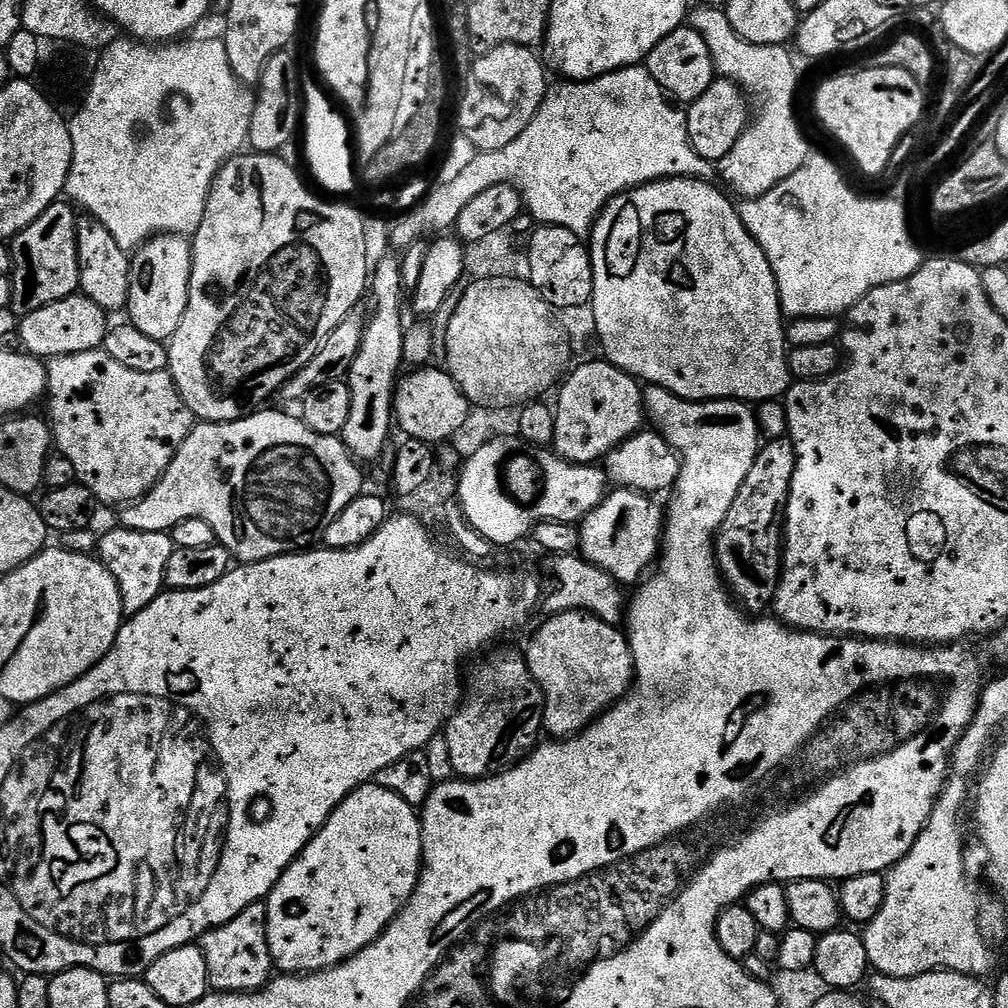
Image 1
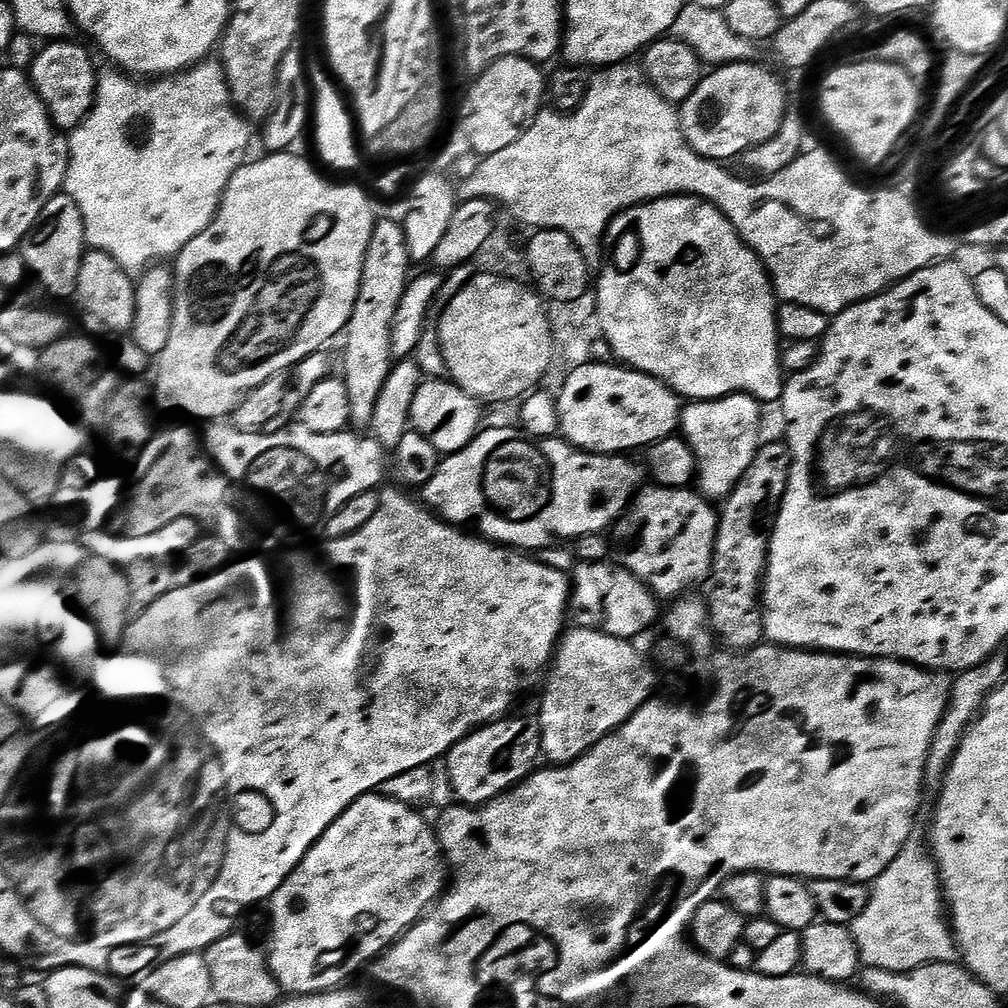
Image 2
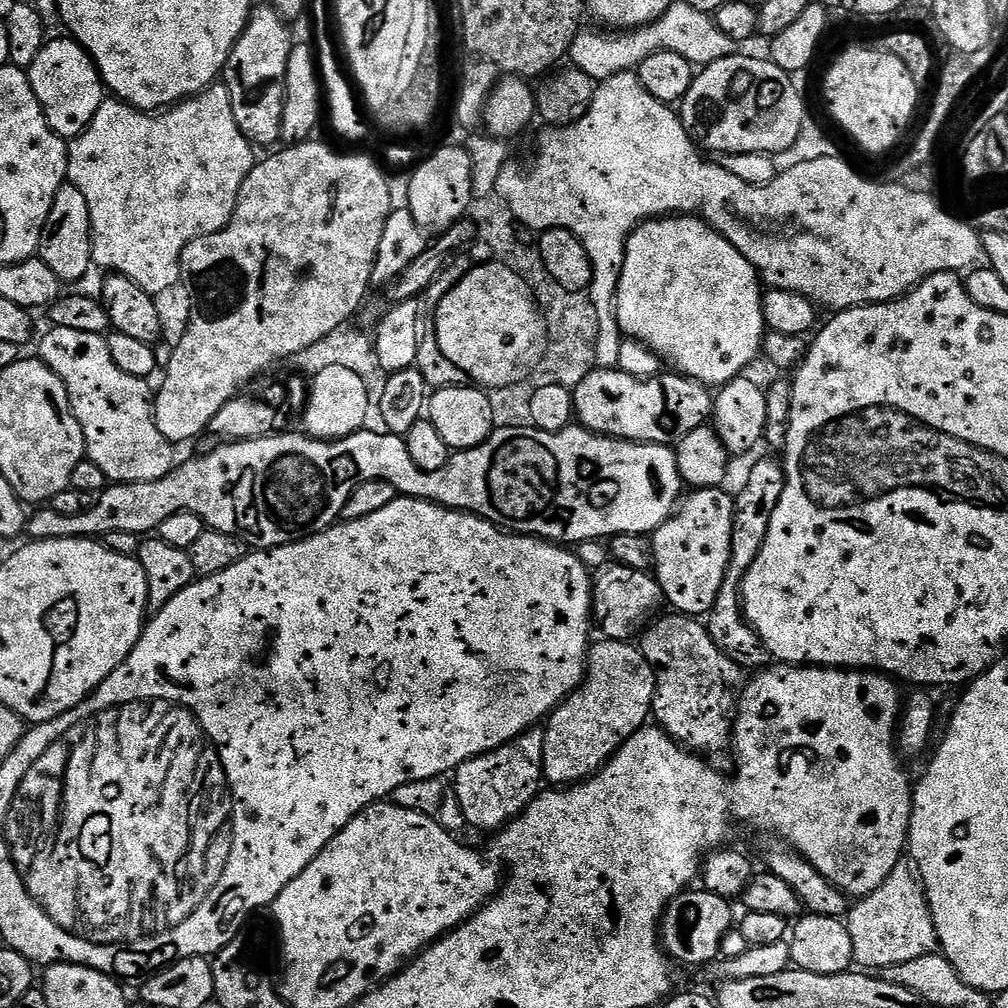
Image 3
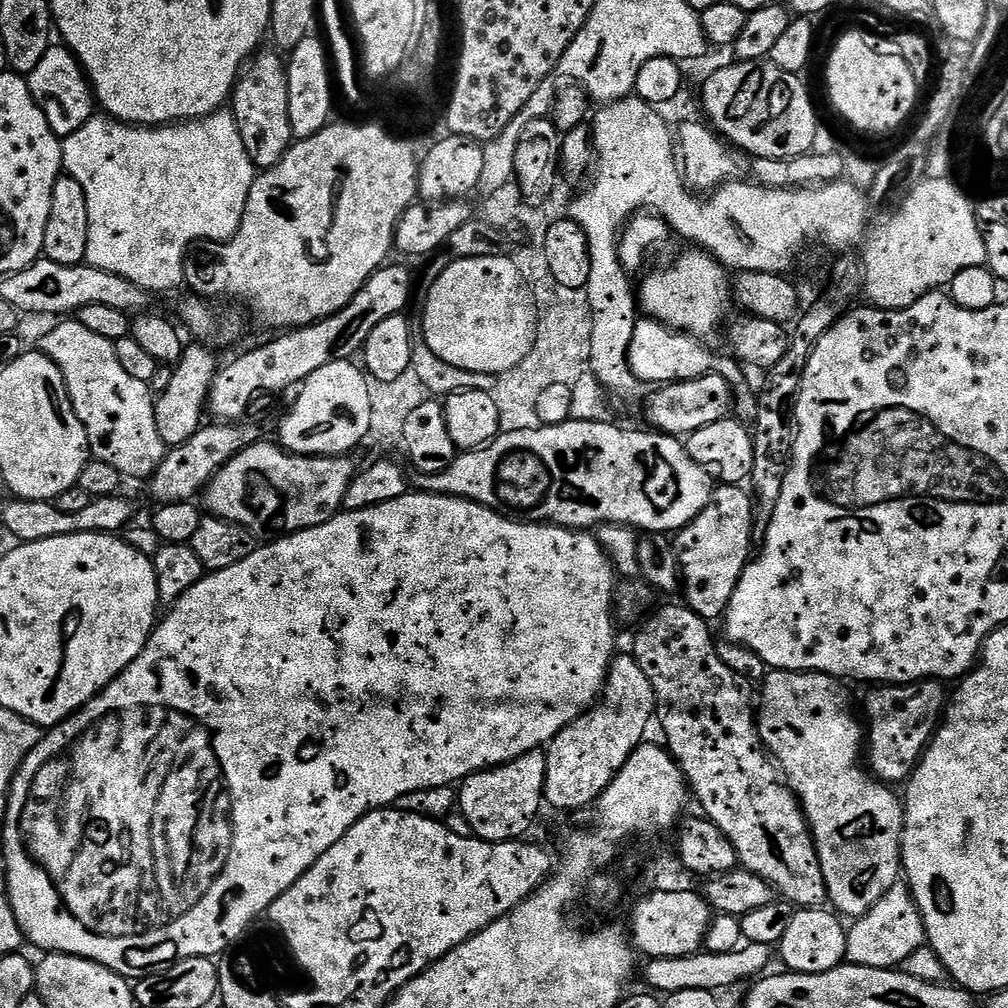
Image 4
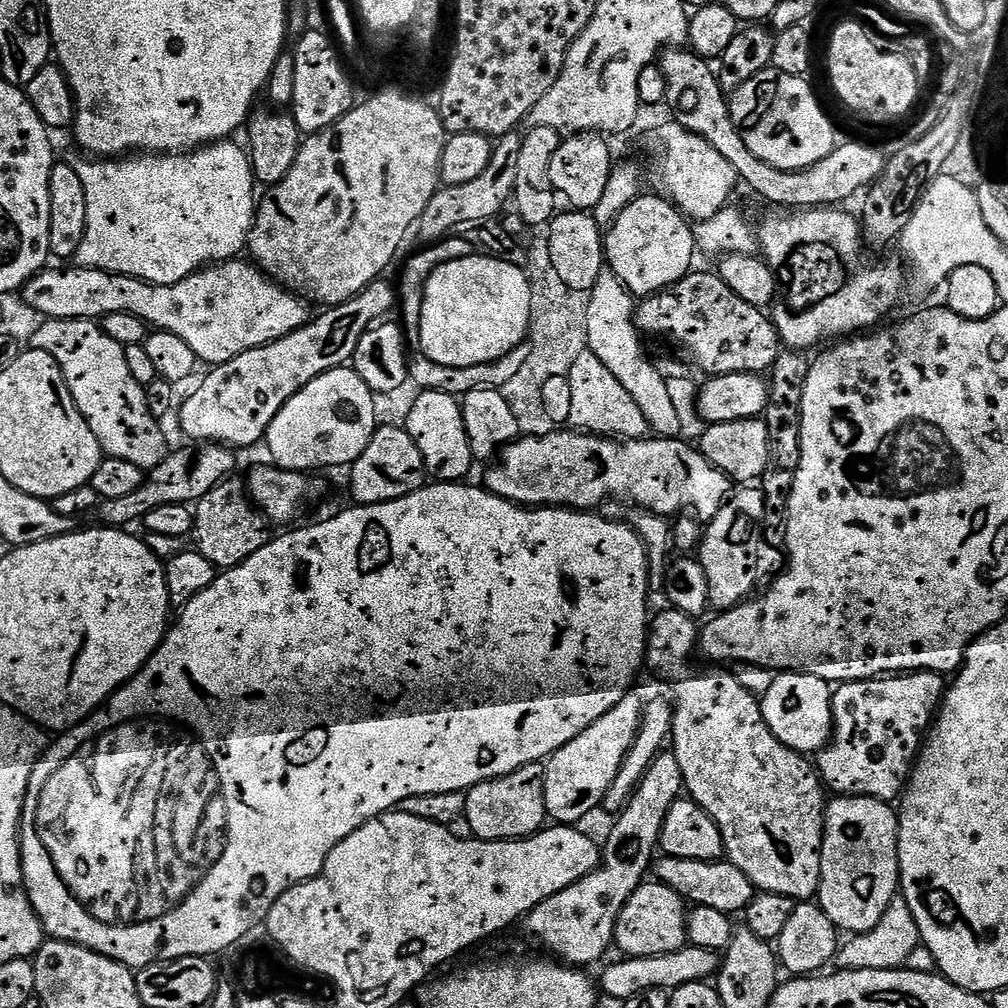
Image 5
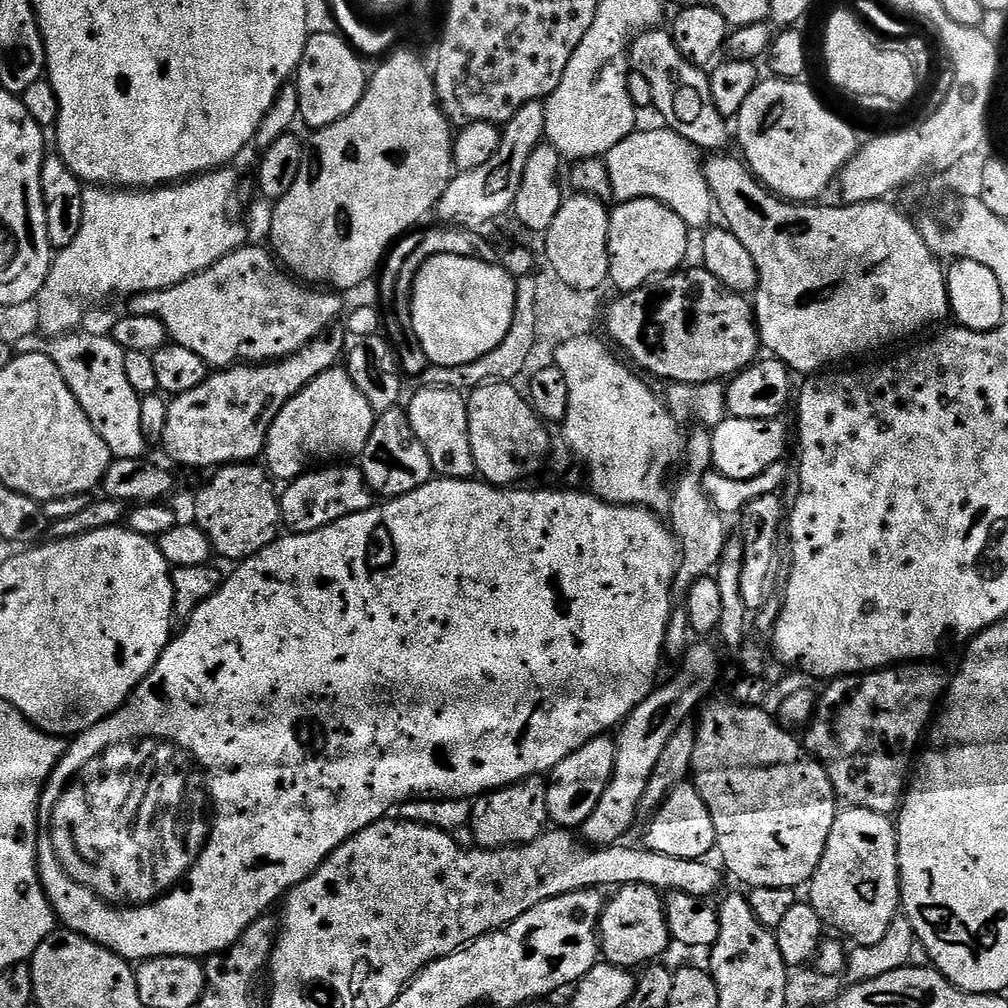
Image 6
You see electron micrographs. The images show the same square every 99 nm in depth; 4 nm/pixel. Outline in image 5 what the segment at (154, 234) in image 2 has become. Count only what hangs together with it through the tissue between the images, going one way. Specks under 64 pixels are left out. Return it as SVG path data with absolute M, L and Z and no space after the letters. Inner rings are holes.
M217 142L197 148L191 154L132 154L127 158L84 158L75 161L78 178L82 178L82 190L86 190L86 234L82 246L78 246L75 263L82 268L97 268L103 272L117 272L123 276L133 276L151 284L177 284L205 266L239 257L248 247L248 235L256 222L258 207L258 185L252 174L249 153L236 142Z

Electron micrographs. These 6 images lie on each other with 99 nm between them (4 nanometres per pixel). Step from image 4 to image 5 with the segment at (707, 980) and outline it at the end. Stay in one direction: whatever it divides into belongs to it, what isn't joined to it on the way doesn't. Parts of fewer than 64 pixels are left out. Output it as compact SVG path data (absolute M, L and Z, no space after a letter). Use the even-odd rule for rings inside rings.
M691 946L679 948L670 954L620 958L617 964L610 965L601 974L600 980L598 976L598 988L603 995L605 992L610 999L623 1002L634 998L634 994L642 994L651 988L671 990L678 986L686 986L690 982L707 981L720 971L721 961L721 957L717 953Z

